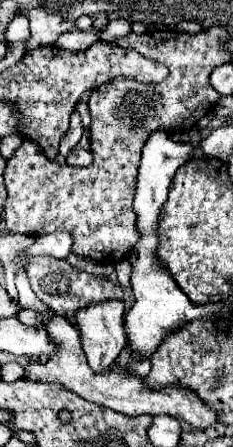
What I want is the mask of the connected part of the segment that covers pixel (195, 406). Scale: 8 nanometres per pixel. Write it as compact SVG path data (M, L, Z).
M21 308L19 310L19 320L27 326L35 326L35 328L45 328L47 330L47 336L51 338L51 342L59 348L55 350L55 354L49 358L47 364L33 363L25 368L25 377L35 380L35 382L53 382L57 380L59 384L63 384L65 388L69 388L71 392L79 394L81 398L89 400L89 402L95 402L95 404L101 404L101 406L107 406L115 412L121 412L121 414L127 414L127 416L143 416L143 414L149 414L149 416L157 416L157 414L169 414L169 416L175 416L179 420L185 420L189 422L191 426L201 426L201 428L207 428L207 426L213 426L217 422L217 412L209 406L205 406L195 394L191 394L189 390L185 388L175 388L175 386L169 386L169 388L163 388L159 392L155 390L145 390L143 386L143 380L137 378L137 376L131 376L127 374L127 358L129 358L129 350L125 346L125 350L121 352L117 364L113 366L113 370L109 370L107 374L93 374L93 370L87 366L87 358L83 354L83 348L81 348L81 340L79 340L79 332L63 318L63 316L53 316L51 320L41 320L39 312L35 310L27 310L27 308Z

